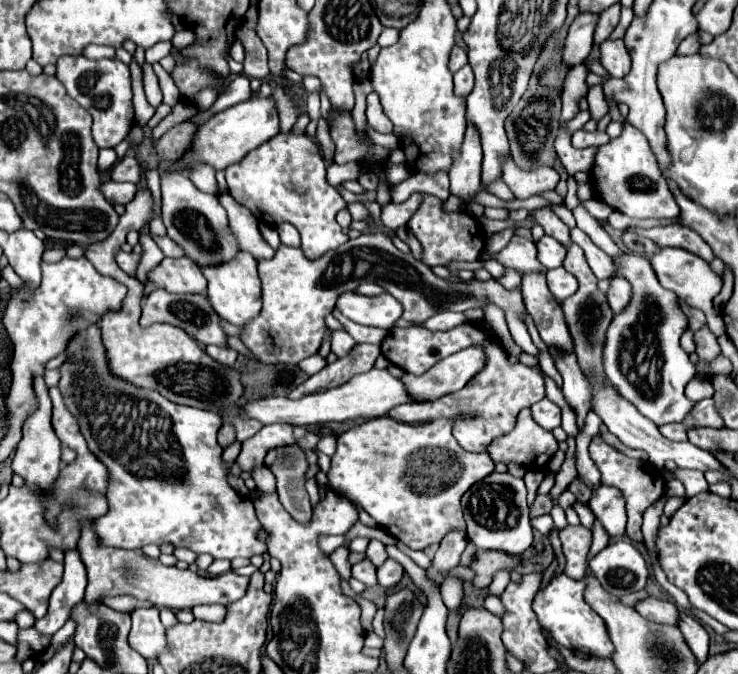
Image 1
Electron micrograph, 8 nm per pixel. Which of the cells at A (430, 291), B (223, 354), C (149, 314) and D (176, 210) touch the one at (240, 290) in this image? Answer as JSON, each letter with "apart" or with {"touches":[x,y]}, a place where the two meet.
{"A":{"touches":[260,295]},"B":"apart","C":{"touches":[211,305]},"D":{"touches":[220,261]}}

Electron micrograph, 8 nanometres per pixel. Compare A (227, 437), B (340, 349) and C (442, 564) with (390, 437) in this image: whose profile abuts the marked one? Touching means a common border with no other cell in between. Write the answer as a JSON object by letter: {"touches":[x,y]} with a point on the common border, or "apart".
{"A":"apart","B":"apart","C":{"touches":[448,531]}}

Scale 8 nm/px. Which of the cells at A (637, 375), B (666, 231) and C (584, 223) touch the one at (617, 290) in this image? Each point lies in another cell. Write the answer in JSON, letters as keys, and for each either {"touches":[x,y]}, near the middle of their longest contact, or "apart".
{"A":{"touches":[630,291]},"B":"apart","C":"apart"}

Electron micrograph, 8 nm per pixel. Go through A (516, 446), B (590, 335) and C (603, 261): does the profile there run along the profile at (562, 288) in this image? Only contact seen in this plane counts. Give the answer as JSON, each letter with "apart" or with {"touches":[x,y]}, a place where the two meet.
{"A":"apart","B":{"touches":[575,279]},"C":"apart"}

